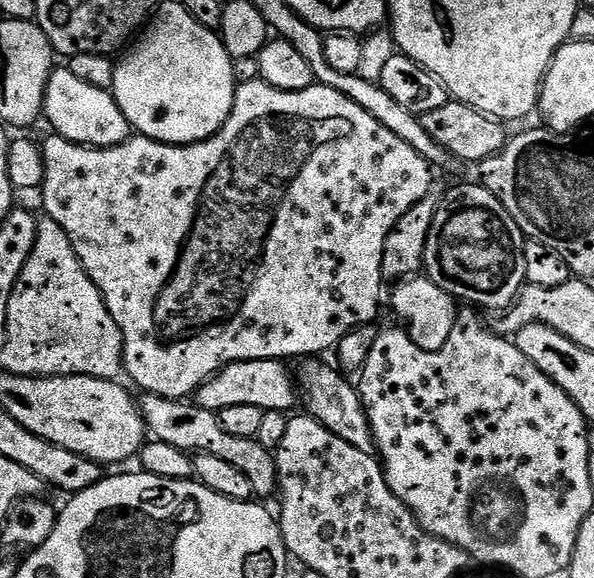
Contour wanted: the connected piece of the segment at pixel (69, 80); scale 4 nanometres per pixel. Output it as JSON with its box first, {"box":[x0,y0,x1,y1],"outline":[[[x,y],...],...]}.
{"box":[43,66,130,148],"outline":[[[66,66],[53,71],[48,80],[48,93],[44,96],[43,115],[52,123],[51,131],[65,136],[75,144],[87,144],[93,148],[109,148],[128,139],[130,125],[122,114],[118,102],[111,91],[98,86],[86,86],[79,78],[74,78]]]}

